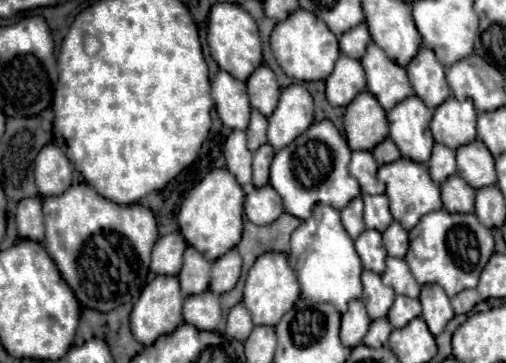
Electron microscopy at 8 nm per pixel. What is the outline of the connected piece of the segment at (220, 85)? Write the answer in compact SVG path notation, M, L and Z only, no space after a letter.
M220 70L212 80L212 98L216 102L216 110L224 126L240 130L248 128L250 102L244 82Z

